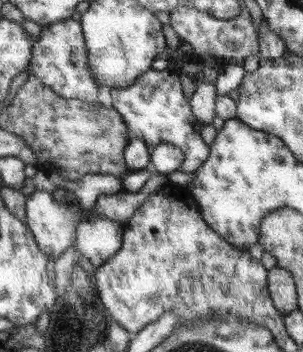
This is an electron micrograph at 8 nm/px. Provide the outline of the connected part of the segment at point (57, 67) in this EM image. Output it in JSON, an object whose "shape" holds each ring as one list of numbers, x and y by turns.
{"shape":[[66,20,42,26,40,40,33,42,33,58,28,70,61,97,84,100,94,107,100,103,99,84,94,72,90,71,88,46,85,45,81,22]]}

